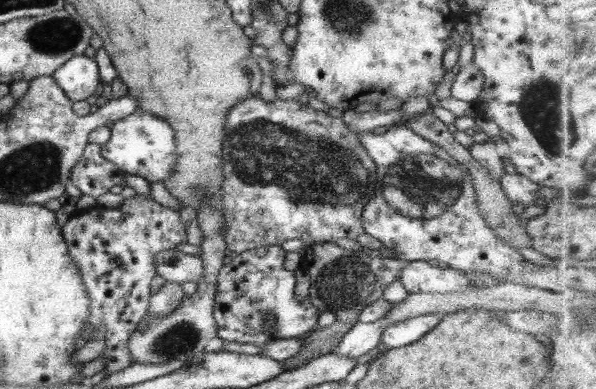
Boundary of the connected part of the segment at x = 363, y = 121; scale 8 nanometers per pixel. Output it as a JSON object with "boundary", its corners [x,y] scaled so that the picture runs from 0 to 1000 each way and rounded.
{"boundary":[[[673,275],[656,280],[654,285],[638,285],[634,280],[624,288],[601,290],[596,283],[577,283],[576,311],[582,319],[586,334],[599,339],[648,334],[663,316],[676,311],[676,283]]]}

